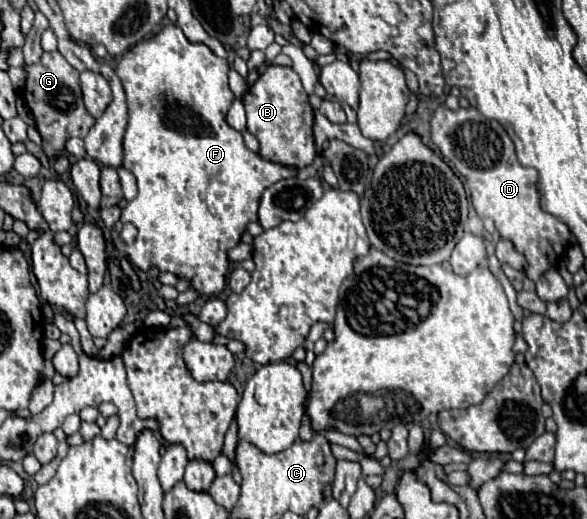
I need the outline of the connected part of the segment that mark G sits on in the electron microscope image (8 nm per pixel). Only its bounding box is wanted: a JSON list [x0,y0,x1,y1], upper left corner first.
[21,51,95,159]

